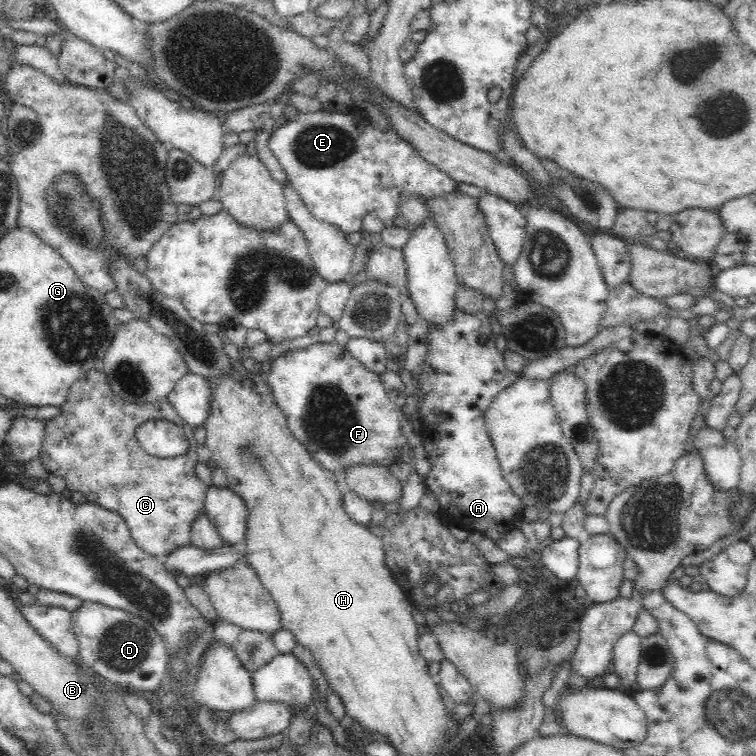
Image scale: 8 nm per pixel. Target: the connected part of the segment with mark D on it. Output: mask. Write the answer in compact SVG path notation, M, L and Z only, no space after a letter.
M92 601L71 612L72 630L79 640L78 666L101 681L108 681L135 692L158 692L169 673L168 653L154 627L134 615Z

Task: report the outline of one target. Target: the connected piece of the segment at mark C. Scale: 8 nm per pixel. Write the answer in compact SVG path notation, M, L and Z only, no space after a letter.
M90 369L84 376L76 381L70 389L67 401L63 405L62 415L45 421L45 439L39 454L46 469L56 476L66 480L67 488L72 490L77 498L113 510L121 514L129 526L135 543L146 554L162 559L173 550L189 544L190 526L194 518L204 508L205 496L208 486L195 474L195 465L200 461L198 448L194 438L195 428L188 426L189 448L176 458L148 456L138 440L136 440L136 426L152 419L164 419L178 424L184 428L184 420L178 416L170 401L158 401L147 405L138 405L124 402L112 393L104 372Z

